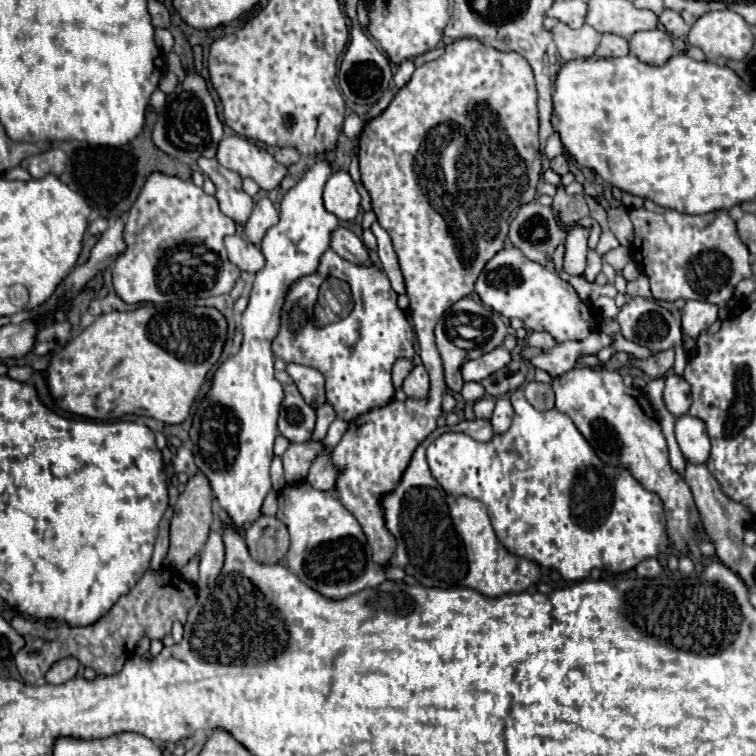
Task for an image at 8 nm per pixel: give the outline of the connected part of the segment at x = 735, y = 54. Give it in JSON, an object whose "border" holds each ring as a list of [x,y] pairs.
{"border":[[[710,11],[692,25],[688,43],[700,47],[708,59],[744,59],[754,45],[754,35],[738,13]]]}

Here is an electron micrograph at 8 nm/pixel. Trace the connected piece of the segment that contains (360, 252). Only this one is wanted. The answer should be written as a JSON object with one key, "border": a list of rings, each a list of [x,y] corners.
{"border":[[[338,227],[334,233],[332,233],[332,249],[346,261],[350,263],[356,263],[356,265],[372,265],[372,259],[368,255],[368,249],[364,247],[364,243],[348,229],[344,227]]]}

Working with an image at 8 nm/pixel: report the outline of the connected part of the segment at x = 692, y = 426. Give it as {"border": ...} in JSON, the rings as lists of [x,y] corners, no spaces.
{"border":[[[680,415],[676,419],[676,441],[690,463],[706,463],[710,455],[710,439],[704,427],[702,419],[696,419],[692,415]]]}

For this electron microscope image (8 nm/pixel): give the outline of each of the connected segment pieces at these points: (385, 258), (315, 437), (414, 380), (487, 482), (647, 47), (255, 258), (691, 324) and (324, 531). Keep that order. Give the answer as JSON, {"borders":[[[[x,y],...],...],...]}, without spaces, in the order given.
{"borders":[[[[372,223],[370,229],[372,229],[372,233],[376,235],[376,241],[378,241],[378,257],[380,257],[382,269],[384,269],[386,277],[390,279],[392,289],[398,295],[402,295],[404,293],[404,279],[402,279],[402,273],[398,269],[398,259],[396,259],[396,253],[392,249],[392,241],[390,241],[388,233],[378,223]]],[[[326,403],[326,405],[322,405],[318,411],[316,411],[316,427],[314,427],[314,433],[312,433],[312,437],[310,437],[310,441],[322,441],[324,439],[324,435],[326,435],[326,431],[328,431],[328,425],[336,419],[336,415],[334,415],[334,409]]],[[[416,365],[404,379],[404,393],[414,399],[424,399],[430,391],[430,379],[424,365]]],[[[518,389],[512,393],[512,425],[506,433],[480,443],[466,433],[444,433],[426,449],[432,477],[448,495],[466,495],[486,505],[500,543],[518,557],[556,569],[566,581],[582,581],[594,567],[612,573],[634,569],[640,561],[668,549],[664,505],[656,493],[646,491],[626,469],[604,465],[572,419],[556,409],[536,411]]],[[[662,29],[638,31],[630,39],[630,53],[648,65],[664,65],[672,57],[672,37]]],[[[230,235],[224,239],[226,245],[226,253],[228,259],[240,269],[240,271],[248,271],[248,273],[256,273],[264,267],[264,255],[260,251],[260,247],[248,243],[244,237],[240,235]]],[[[686,301],[682,309],[682,331],[696,339],[718,319],[718,307],[708,301]]],[[[308,483],[286,485],[278,493],[276,517],[290,533],[288,569],[308,587],[330,599],[344,599],[386,581],[386,569],[372,559],[372,549],[356,517],[336,499],[334,491],[318,491]]]]}

